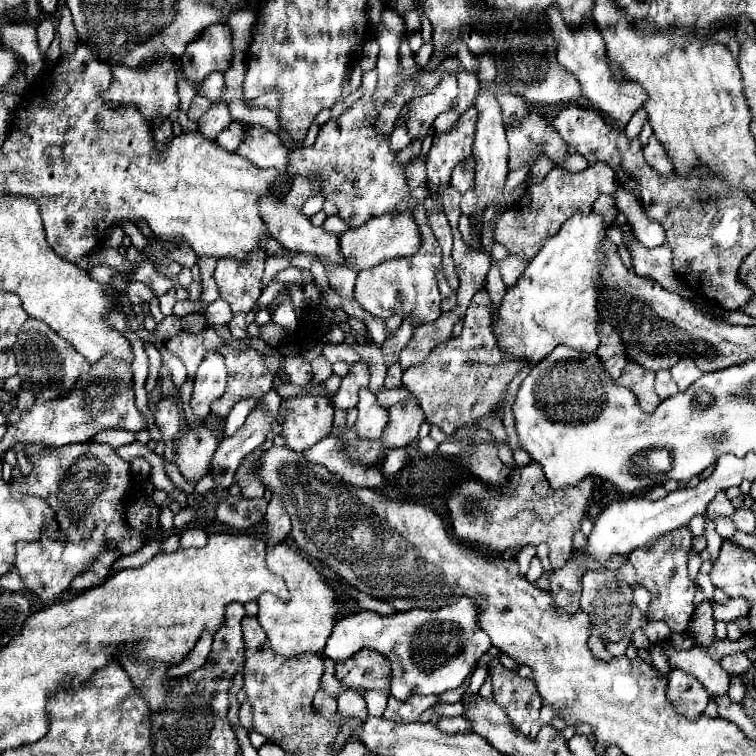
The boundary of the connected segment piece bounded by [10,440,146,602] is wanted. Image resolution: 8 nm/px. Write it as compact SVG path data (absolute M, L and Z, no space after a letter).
M80 442L52 448L46 444L24 444L32 472L22 478L10 480L10 490L14 496L38 496L54 510L54 520L58 522L60 538L52 540L44 534L36 542L16 544L16 568L22 582L30 592L34 592L44 602L54 602L64 596L72 578L88 570L94 560L106 550L114 548L122 554L134 554L146 544L144 534L132 528L124 514L134 490L134 480L130 464L124 462L116 450L108 444Z

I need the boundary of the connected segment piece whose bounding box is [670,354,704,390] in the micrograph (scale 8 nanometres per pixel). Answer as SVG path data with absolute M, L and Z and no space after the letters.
M688 354L688 356L684 356L684 358L680 358L674 366L672 366L672 378L676 380L676 384L678 384L678 388L680 390L686 390L694 380L698 380L704 372L696 366L696 362L694 362L694 358Z

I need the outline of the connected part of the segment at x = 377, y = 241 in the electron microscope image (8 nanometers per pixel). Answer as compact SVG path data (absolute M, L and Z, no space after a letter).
M396 210L396 214L376 216L360 228L346 230L344 234L340 234L340 254L344 258L344 266L356 272L372 268L380 264L380 260L384 258L398 258L398 256L414 254L418 250L418 244L420 244L420 234L408 210Z

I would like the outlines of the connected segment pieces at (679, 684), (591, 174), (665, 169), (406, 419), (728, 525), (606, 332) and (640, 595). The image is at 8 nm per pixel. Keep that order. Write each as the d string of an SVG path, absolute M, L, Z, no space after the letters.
M672 670L668 676L668 702L676 708L678 714L684 714L688 720L696 720L702 716L708 704L708 692L696 682L696 678L688 678L682 670Z
M596 162L588 166L582 172L566 172L566 170L550 170L542 184L528 186L524 204L518 212L504 212L496 224L494 224L494 242L500 242L508 248L508 252L518 254L524 260L532 260L538 250L542 248L544 240L552 238L560 226L574 216L576 212L590 212L594 200L600 194L614 194L618 188L616 174L610 166L604 166L604 162Z
M652 134L646 148L644 148L644 156L648 160L648 164L654 168L654 170L660 170L660 174L668 174L674 170L672 166L672 158L668 156L666 148L660 144L660 140Z
M418 400L414 402L398 402L388 410L388 426L382 434L382 444L400 444L408 446L416 434L420 424L424 422L424 414L418 406Z
M718 518L716 520L716 532L722 536L722 538L732 538L732 534L736 532L736 526L732 520L728 518Z
M600 322L600 346L596 354L604 362L606 370L612 374L612 380L618 380L624 366L628 364L628 356L618 330L614 330L610 322Z
M634 586L634 604L646 612L648 610L648 602L650 602L650 594L642 588L642 586Z

